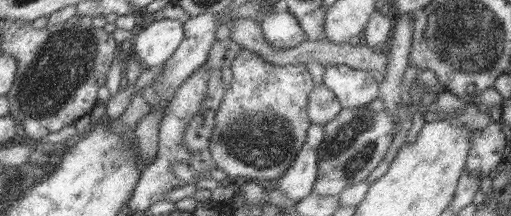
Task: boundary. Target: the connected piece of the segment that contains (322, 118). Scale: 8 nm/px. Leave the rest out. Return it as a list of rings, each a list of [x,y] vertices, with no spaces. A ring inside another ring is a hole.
[[[323,83],[315,84],[307,98],[307,114],[314,124],[325,125],[342,107],[335,94]]]

